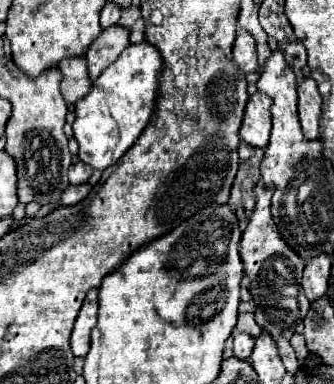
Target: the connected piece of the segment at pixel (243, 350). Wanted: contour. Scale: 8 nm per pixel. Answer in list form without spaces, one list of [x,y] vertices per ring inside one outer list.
[[[245,332],[237,334],[237,336],[235,336],[235,346],[233,346],[235,356],[247,360],[247,358],[251,356],[251,350],[253,350],[253,338],[251,338],[249,334],[245,334]]]

